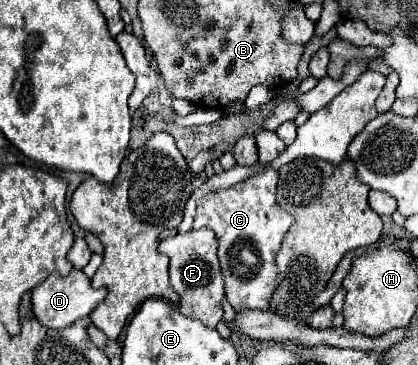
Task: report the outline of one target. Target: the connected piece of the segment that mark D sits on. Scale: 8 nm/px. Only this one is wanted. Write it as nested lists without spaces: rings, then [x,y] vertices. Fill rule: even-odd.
[[[72,270],[66,278],[60,278],[54,272],[38,288],[32,290],[32,310],[34,310],[34,316],[38,318],[38,322],[42,326],[52,328],[52,330],[64,330],[70,324],[74,324],[76,320],[90,316],[90,312],[100,302],[104,302],[106,296],[108,296],[108,290],[106,288],[94,290],[90,286],[90,280],[84,276],[82,270]]]

